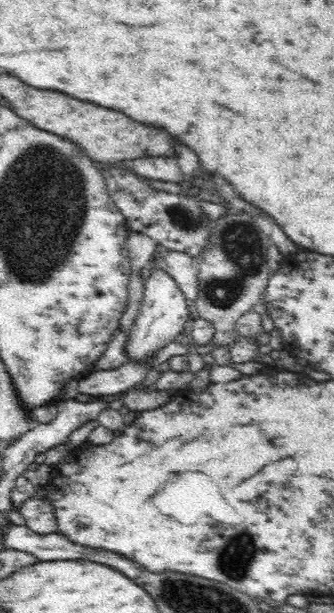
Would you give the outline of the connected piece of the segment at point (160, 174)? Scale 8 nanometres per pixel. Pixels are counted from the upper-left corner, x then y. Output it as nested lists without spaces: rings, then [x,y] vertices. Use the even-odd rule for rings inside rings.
[[[139,157],[126,162],[129,169],[140,177],[147,177],[153,181],[168,181],[169,183],[179,183],[184,180],[185,175],[179,168],[175,157]]]

